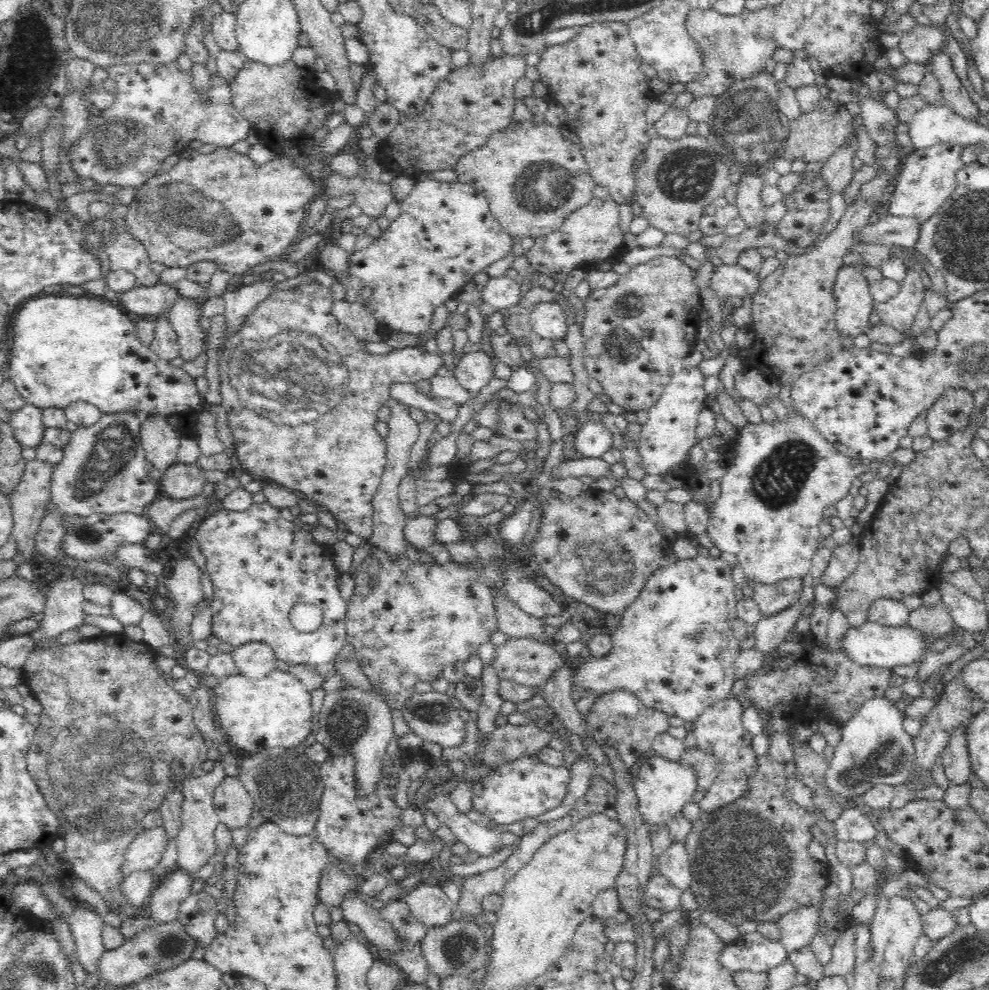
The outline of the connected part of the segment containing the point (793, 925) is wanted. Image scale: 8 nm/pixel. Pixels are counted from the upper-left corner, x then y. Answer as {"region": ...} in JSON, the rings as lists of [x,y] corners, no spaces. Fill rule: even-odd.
{"region":[[[804,906],[785,912],[776,923],[778,938],[788,952],[808,946],[818,935],[816,908]]]}

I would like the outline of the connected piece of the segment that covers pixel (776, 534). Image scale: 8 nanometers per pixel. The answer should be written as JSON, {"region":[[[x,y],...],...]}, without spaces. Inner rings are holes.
{"region":[[[789,412],[789,419],[787,422],[780,420],[774,423],[763,422],[762,424],[750,423],[746,428],[739,430],[739,438],[726,442],[722,450],[734,450],[736,452],[735,458],[729,465],[726,466],[725,474],[720,478],[721,481],[721,496],[719,501],[719,510],[716,511],[718,518],[722,518],[726,522],[726,526],[730,526],[734,533],[738,534],[738,540],[742,544],[742,552],[746,550],[746,554],[736,552],[729,552],[737,557],[738,564],[744,570],[747,579],[751,582],[761,582],[761,584],[774,584],[778,580],[786,580],[786,578],[794,578],[794,576],[801,576],[801,578],[809,577],[809,570],[811,568],[811,558],[819,547],[818,545],[818,524],[822,518],[822,512],[830,505],[835,504],[848,494],[851,487],[852,480],[857,476],[854,473],[854,465],[850,462],[852,458],[848,455],[842,454],[834,445],[829,444],[826,439],[815,429],[815,426],[802,414]]]}

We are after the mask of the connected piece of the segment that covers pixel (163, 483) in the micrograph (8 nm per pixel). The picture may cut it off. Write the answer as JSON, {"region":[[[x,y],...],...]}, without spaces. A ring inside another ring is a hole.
{"region":[[[174,461],[162,471],[158,487],[161,496],[179,499],[198,494],[204,482],[206,479],[198,465]]]}

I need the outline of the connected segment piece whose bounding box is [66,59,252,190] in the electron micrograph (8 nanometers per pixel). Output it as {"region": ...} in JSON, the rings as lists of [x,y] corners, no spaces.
{"region":[[[144,59],[143,61],[126,61],[124,64],[115,64],[108,67],[108,74],[110,78],[114,79],[112,97],[114,97],[114,102],[111,102],[110,108],[106,110],[100,110],[98,114],[90,114],[88,120],[86,120],[86,126],[84,126],[84,132],[80,134],[72,146],[70,146],[70,152],[66,154],[68,159],[68,164],[74,172],[74,176],[80,180],[92,180],[92,182],[103,185],[110,186],[120,186],[120,188],[130,188],[130,189],[140,189],[146,181],[153,178],[160,170],[162,170],[162,164],[168,156],[180,155],[182,152],[189,148],[190,143],[193,140],[200,141],[203,144],[213,143],[218,147],[232,147],[235,143],[239,141],[246,140],[248,132],[251,125],[250,122],[234,107],[233,101],[231,100],[231,90],[229,89],[230,83],[226,77],[222,76],[222,73],[214,72],[208,78],[208,86],[204,92],[198,90],[196,82],[194,82],[194,74],[192,74],[192,69],[182,68],[176,59],[170,59],[169,61],[152,61],[150,59]]]}

